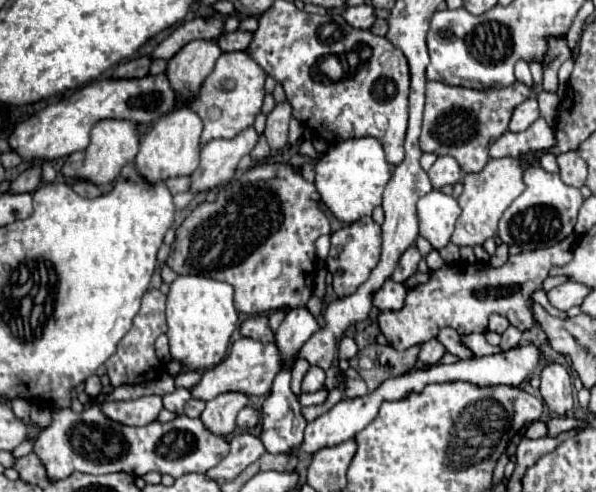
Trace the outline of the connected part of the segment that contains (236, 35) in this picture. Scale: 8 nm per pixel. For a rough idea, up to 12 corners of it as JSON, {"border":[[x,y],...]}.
{"border":[[236,30],[222,34],[218,46],[222,52],[246,50],[252,32]]}

